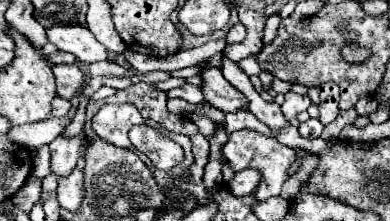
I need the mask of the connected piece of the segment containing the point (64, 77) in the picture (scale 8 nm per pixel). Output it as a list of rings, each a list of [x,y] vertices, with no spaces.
[[[75,63],[73,65],[53,65],[53,75],[57,81],[57,95],[63,99],[71,99],[83,81],[83,71]]]

